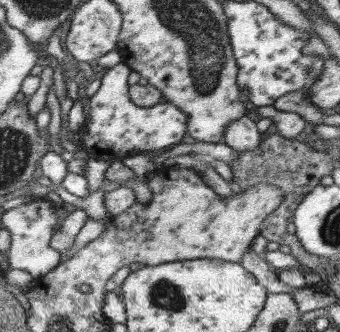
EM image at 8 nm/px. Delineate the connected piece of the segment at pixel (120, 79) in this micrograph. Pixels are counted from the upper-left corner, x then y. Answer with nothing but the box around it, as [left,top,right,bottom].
[79,62,188,162]

